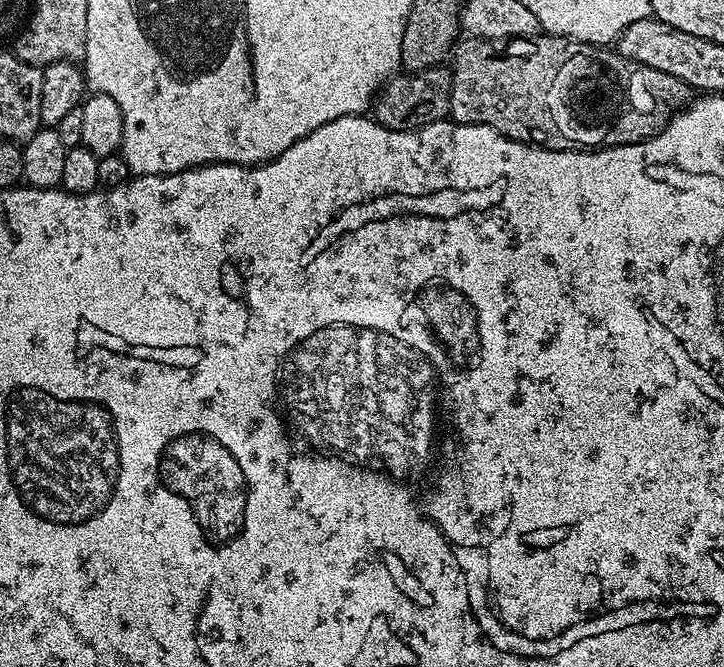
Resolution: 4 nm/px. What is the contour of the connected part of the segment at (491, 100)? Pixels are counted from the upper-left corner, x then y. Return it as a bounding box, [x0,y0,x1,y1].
[448,34,694,152]

